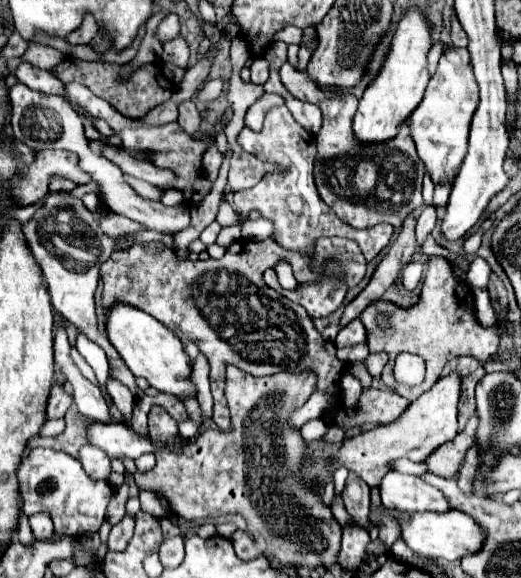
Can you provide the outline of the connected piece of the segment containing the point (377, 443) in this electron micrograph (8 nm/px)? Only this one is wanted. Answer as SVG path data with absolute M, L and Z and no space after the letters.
M452 373L448 377L442 377L436 381L436 385L420 395L416 401L408 405L408 409L392 423L378 425L370 431L364 431L356 437L344 439L342 447L330 457L330 465L326 467L330 473L338 467L346 467L348 471L354 471L360 479L364 479L370 487L380 485L386 471L390 471L390 465L394 459L406 457L414 463L424 463L426 457L446 441L454 439L458 433L458 397L460 397L460 377L458 373Z

